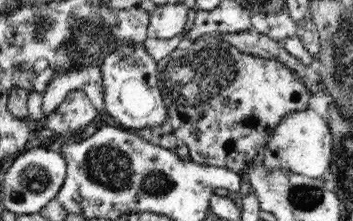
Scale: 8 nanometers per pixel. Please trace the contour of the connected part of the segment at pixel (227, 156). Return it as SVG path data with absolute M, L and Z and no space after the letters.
M204 36L196 43L183 40L175 51L157 62L157 81L164 104L168 106L168 121L159 128L132 132L150 143L173 151L185 145L194 163L225 167L240 175L246 172L248 163L265 148L275 133L275 127L286 121L288 115L310 109L309 101L312 97L312 91L303 79L284 62L245 55L213 36Z

